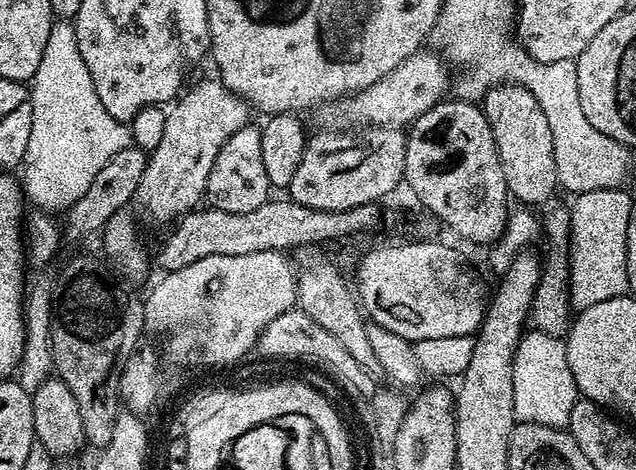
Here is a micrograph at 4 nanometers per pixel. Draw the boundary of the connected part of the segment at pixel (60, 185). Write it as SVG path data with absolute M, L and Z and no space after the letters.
M53 23L50 30L50 38L46 38L46 50L42 50L42 62L38 62L38 70L30 81L30 91L32 93L34 122L30 122L30 142L26 142L26 154L22 165L22 171L24 171L24 176L22 175L22 191L31 203L32 200L36 203L35 207L39 211L45 214L57 214L56 212L64 214L74 206L74 202L78 202L78 198L82 198L82 194L86 194L86 190L90 190L90 182L94 182L94 177L100 173L102 166L106 166L106 162L110 162L110 158L114 158L114 154L118 154L118 150L127 148L133 143L132 134L129 125L125 121L110 118L110 113L106 110L106 106L102 106L102 98L98 98L98 90L94 90L94 78L90 78L90 70L86 70L86 62L82 62L82 54L78 54L76 29L71 23Z

